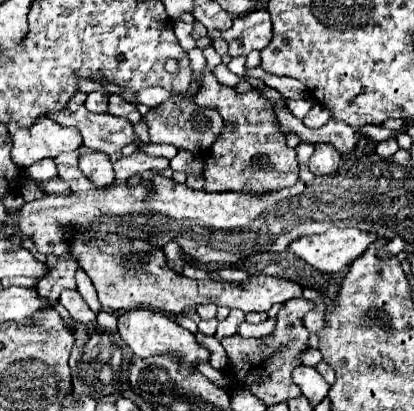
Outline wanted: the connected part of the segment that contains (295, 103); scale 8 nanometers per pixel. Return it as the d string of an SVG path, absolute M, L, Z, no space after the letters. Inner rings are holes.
M287 100L287 108L291 108L291 114L295 116L295 118L299 118L299 120L303 120L305 116L307 116L307 112L311 110L311 106L313 106L313 102L311 100Z

